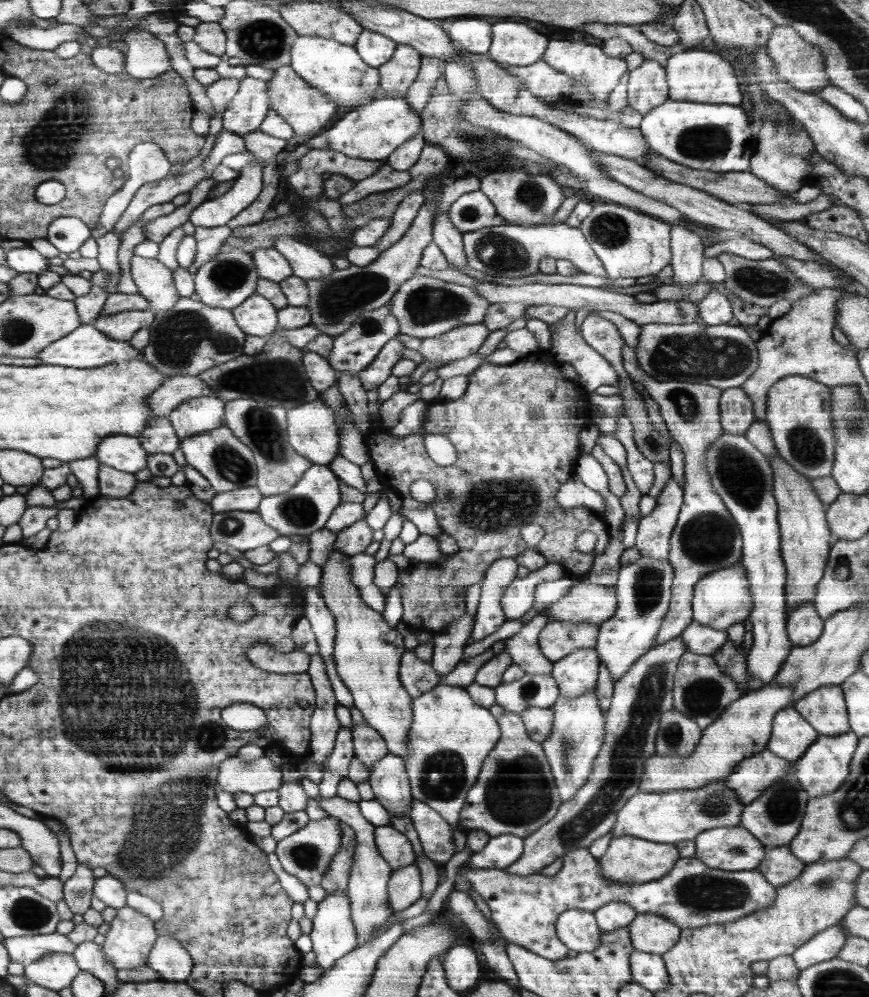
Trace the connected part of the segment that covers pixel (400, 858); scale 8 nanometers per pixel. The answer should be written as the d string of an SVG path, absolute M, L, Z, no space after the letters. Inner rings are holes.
M390 825L377 827L376 836L377 848L381 856L392 865L393 870L416 861L417 856L411 842Z

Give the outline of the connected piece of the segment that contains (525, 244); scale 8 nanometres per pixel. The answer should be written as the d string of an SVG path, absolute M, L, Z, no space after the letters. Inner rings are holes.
M566 223L538 225L500 225L463 234L463 249L467 266L492 277L521 278L539 272L542 258L551 256L556 260L570 260L582 273L594 274L606 278L603 262L596 256L579 227Z

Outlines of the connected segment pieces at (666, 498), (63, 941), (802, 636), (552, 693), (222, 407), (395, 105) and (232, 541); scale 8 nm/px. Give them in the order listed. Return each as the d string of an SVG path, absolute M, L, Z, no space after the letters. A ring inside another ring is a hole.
M669 478L655 499L655 509L638 521L635 546L644 558L668 560L669 540L681 511L683 488Z
M60 932L52 934L38 934L36 936L16 936L4 940L6 948L11 954L13 962L30 966L37 960L56 952L74 954L79 947L70 935Z
M813 602L802 603L789 613L788 635L794 647L805 647L816 642L824 626L825 620L822 620Z
M551 673L528 674L495 688L495 702L520 716L528 707L548 708L557 702L560 686Z
M219 396L188 399L169 418L180 438L189 439L228 426L227 404Z
M386 97L373 100L372 103L351 108L340 118L330 132L322 132L328 142L328 149L341 152L352 158L362 160L387 160L402 143L408 142L423 128L420 113L409 104L405 97Z
M230 511L215 515L213 539L244 553L266 547L281 533L267 525L257 511Z

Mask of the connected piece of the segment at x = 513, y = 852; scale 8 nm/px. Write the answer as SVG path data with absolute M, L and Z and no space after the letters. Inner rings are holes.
M513 835L492 836L480 852L473 852L466 864L475 869L504 869L524 853L525 840Z

